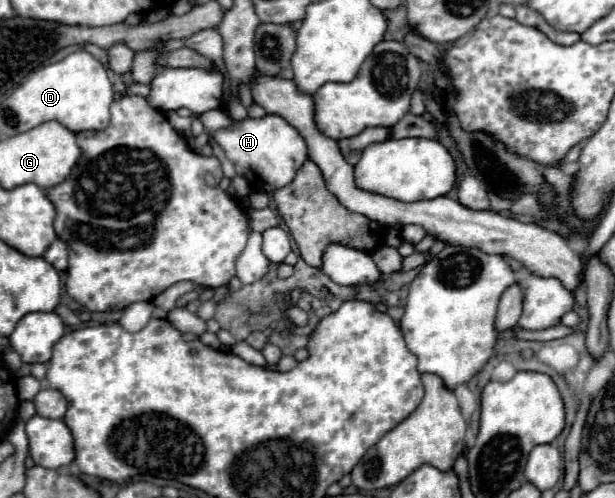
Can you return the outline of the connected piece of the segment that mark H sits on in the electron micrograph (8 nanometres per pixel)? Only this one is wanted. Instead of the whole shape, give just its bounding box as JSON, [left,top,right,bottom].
[212,115,308,193]

